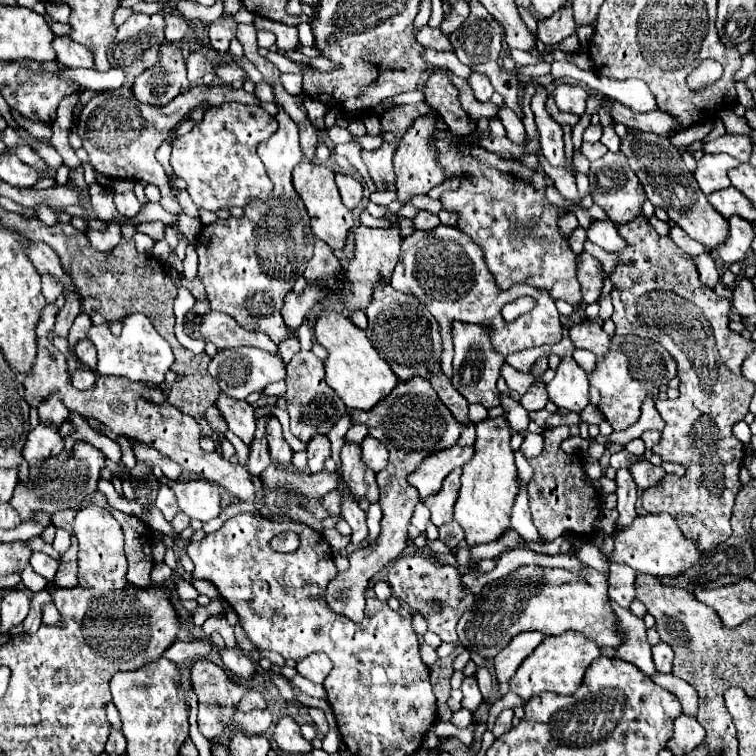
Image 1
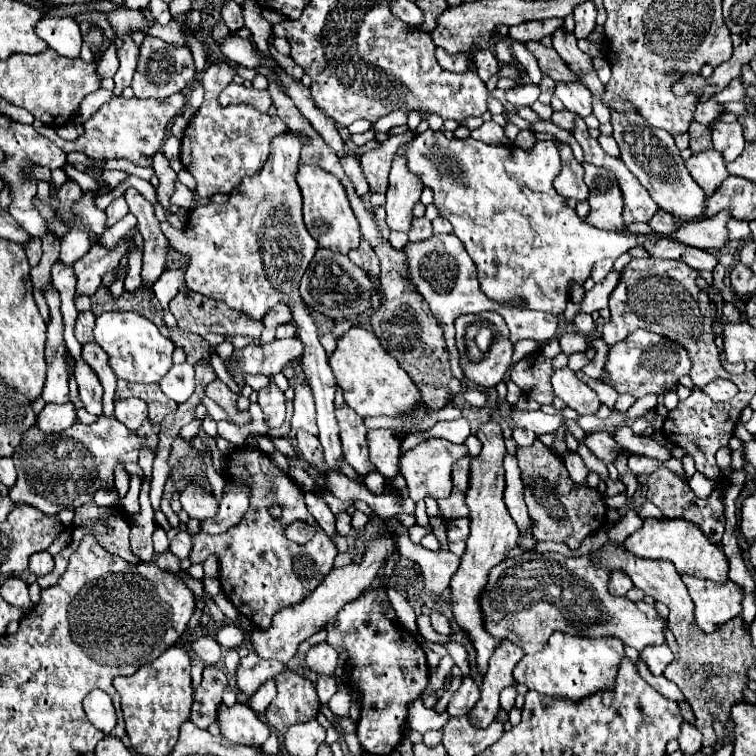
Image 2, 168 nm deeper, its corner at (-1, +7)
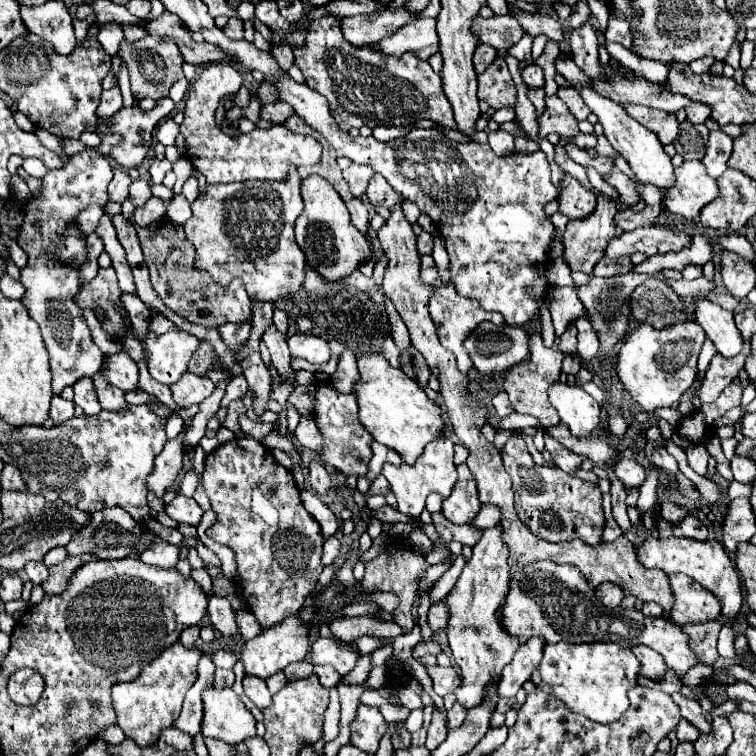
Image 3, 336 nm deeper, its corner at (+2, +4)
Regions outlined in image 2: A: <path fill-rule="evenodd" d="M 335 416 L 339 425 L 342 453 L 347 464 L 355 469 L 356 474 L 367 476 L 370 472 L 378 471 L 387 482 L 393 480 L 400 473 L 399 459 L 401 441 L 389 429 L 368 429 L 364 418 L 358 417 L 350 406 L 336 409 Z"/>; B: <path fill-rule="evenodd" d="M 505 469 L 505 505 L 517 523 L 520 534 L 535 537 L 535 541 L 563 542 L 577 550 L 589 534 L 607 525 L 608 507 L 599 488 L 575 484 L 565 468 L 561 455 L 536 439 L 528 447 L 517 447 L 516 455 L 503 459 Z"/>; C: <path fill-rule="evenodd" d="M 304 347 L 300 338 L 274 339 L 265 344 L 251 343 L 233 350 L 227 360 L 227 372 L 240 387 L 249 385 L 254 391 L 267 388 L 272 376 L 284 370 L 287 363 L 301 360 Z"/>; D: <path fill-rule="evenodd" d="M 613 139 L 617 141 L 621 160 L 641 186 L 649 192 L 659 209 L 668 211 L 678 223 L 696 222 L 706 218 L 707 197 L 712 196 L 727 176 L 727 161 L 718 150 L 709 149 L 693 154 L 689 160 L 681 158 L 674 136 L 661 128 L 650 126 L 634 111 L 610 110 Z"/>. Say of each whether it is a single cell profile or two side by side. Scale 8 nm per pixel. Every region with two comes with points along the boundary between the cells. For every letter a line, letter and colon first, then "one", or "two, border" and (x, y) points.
A: two, border (368, 429), (366, 432), (367, 453), (370, 462), (376, 469)
B: two, border (516, 455), (520, 480), (523, 486), (523, 500), (531, 522), (532, 534)
C: two, border (271, 378), (262, 373), (247, 373), (244, 376), (245, 383)
D: two, border (686, 160), (684, 165), (706, 197)

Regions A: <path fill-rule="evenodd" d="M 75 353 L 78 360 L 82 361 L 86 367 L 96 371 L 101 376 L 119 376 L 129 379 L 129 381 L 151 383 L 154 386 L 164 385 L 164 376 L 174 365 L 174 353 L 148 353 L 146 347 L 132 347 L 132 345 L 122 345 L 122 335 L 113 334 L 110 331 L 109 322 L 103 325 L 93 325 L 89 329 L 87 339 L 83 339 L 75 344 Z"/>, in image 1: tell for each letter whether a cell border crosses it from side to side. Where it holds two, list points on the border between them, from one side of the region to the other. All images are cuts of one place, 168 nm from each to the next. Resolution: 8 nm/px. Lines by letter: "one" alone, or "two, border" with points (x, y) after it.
A: two, border (87, 339), (95, 346), (97, 369)

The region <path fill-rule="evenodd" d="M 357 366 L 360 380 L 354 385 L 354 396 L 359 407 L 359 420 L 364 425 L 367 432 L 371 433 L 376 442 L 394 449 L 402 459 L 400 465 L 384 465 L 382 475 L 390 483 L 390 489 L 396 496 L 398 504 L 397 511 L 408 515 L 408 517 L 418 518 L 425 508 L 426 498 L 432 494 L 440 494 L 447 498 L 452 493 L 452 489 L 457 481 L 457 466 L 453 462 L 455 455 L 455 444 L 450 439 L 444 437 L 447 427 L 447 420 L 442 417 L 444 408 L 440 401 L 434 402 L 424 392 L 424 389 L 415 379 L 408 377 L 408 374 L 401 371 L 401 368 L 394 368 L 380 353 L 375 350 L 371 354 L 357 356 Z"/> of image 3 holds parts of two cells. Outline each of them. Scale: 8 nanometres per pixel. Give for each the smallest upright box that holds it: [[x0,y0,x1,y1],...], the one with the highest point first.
[[354,350,447,465],[382,436,457,518]]

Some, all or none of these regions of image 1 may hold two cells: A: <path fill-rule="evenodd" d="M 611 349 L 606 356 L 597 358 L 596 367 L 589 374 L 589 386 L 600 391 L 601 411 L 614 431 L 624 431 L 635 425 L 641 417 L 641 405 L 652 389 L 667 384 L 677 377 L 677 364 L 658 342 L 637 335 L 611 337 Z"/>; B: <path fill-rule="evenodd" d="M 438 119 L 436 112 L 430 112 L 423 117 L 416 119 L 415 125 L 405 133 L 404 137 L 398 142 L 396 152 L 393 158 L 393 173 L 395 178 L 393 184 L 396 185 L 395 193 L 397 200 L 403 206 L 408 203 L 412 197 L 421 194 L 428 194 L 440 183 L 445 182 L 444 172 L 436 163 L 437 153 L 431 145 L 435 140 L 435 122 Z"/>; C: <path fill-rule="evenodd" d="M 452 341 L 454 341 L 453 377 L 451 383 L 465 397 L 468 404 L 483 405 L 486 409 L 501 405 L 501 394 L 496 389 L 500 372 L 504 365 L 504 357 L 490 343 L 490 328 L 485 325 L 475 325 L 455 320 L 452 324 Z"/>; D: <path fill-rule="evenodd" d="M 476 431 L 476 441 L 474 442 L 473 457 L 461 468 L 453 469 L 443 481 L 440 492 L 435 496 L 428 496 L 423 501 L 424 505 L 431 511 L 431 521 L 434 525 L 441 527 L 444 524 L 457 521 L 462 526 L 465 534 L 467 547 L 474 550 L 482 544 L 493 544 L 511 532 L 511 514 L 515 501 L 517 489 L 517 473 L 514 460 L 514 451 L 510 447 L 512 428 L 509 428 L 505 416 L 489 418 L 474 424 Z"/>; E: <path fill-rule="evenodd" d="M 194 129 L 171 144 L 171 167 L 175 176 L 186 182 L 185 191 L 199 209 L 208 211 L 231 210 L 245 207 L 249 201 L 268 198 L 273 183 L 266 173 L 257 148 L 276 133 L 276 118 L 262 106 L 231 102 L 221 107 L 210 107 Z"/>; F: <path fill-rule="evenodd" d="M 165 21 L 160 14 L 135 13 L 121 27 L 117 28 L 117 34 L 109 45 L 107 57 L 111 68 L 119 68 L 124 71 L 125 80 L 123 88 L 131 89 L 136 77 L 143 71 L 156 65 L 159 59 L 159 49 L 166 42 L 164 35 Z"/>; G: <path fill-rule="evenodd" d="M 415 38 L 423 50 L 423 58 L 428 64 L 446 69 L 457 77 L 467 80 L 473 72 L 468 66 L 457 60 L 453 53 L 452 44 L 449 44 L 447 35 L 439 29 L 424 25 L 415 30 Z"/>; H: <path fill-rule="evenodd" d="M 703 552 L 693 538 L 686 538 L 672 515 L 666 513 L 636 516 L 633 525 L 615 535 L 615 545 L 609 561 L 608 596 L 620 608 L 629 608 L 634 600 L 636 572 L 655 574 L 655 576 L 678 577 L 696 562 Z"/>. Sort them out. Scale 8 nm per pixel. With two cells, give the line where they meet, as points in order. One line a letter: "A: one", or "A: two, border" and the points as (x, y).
A: one
B: one
C: one
D: two, border (461, 468), (460, 486), (454, 504), (455, 519)
E: one
F: one
G: two, border (422, 48), (431, 47), (438, 50), (452, 51)
H: two, border (609, 561), (628, 564), (637, 571)

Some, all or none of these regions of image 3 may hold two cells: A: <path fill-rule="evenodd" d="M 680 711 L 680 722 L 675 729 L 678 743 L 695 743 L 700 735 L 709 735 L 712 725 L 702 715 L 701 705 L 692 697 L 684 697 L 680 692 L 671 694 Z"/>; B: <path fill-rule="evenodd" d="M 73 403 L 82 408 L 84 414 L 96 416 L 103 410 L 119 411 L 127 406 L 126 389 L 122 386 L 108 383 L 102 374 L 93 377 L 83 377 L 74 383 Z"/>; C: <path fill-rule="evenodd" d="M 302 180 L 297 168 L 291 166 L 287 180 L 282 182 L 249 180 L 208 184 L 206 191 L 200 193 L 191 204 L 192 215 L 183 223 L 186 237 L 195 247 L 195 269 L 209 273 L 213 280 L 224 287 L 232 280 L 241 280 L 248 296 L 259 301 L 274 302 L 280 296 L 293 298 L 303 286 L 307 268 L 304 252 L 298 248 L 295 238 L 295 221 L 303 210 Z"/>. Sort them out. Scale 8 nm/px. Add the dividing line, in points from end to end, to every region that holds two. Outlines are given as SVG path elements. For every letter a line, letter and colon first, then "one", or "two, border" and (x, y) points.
A: two, border (681, 718), (685, 718), (701, 734)
B: two, border (91, 377), (93, 389), (103, 409)
C: one

